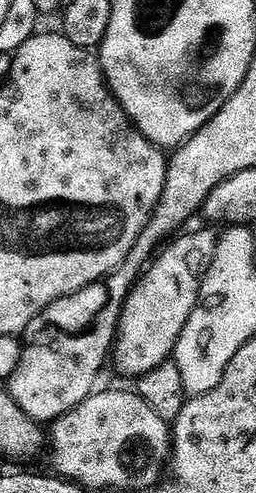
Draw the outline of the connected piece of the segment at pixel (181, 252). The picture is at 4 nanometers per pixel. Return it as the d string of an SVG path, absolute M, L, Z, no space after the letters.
M208 231L181 237L171 240L149 262L120 310L121 328L130 329L131 378L143 377L145 373L171 360L176 343L191 317L191 311L198 304L202 275L213 256L216 237Z

